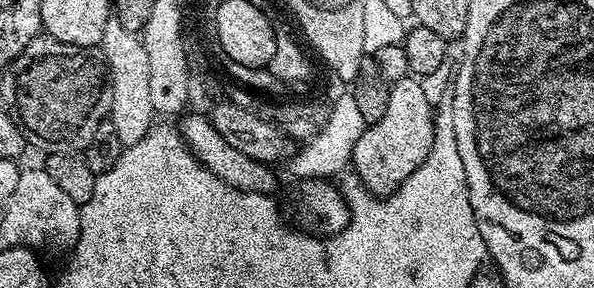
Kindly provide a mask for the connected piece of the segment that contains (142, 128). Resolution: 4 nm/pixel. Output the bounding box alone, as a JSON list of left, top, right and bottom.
[99,19,155,147]

